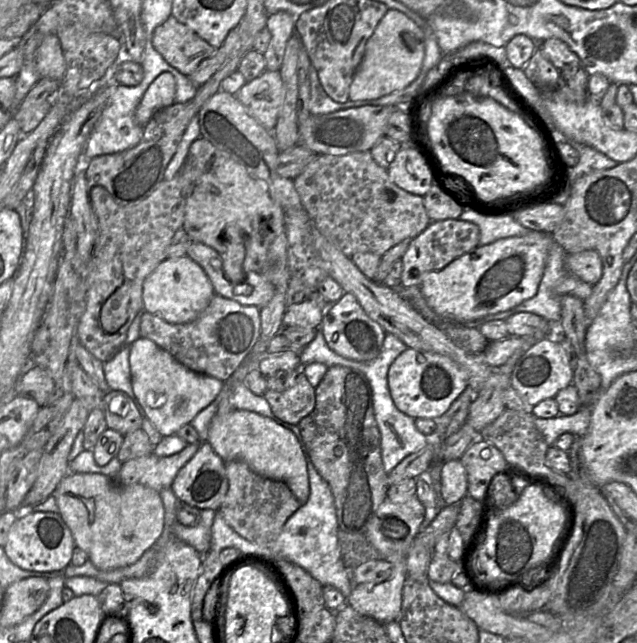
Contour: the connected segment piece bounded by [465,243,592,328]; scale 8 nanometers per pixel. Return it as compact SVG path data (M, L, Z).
M554 243L551 256L548 260L548 263L545 264L543 276L541 278L537 293L534 297L522 302L520 305L510 310L497 314L487 315L474 322L466 323L465 325L468 327L479 328L486 322L495 320L507 320L512 315L520 312L536 314L546 319L549 323L559 323L561 319L561 297L563 295L572 295L581 299L582 301L585 301L592 293L592 285L583 282L567 271L565 268L566 256L567 253L565 250L558 243Z

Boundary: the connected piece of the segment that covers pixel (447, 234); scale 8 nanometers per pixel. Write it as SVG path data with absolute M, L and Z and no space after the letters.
M460 219L431 221L428 227L413 238L402 256L402 287L419 286L423 275L445 268L456 258L472 251L479 246L480 229L471 222Z

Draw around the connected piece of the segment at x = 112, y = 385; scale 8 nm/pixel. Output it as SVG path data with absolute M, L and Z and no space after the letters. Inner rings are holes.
M127 345L124 346L112 359L104 362L103 370L105 380L109 390L117 390L126 393L134 403L141 418L147 418L141 404L132 390L129 356L130 346Z

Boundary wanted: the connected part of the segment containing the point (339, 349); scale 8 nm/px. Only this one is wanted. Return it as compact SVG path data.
M349 293L330 305L324 312L321 329L328 347L341 357L355 361L369 361L378 356L386 335L385 330L372 320L357 299Z

